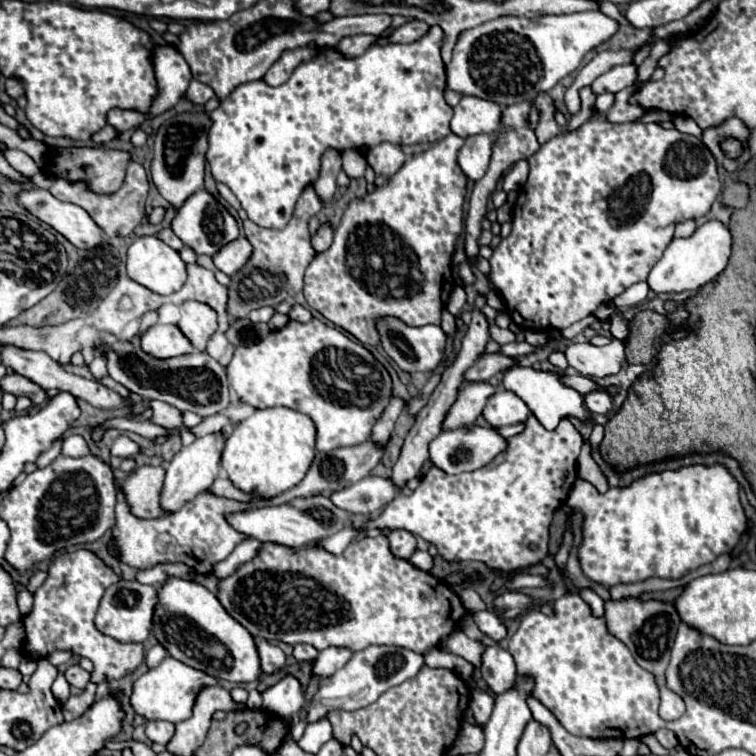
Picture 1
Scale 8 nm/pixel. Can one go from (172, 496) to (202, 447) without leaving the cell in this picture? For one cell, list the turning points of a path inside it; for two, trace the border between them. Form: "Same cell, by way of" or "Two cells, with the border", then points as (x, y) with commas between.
Same cell, by way of (198, 476)

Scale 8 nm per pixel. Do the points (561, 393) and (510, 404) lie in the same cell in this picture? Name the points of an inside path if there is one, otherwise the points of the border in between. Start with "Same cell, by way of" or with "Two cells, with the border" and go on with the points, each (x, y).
Two cells, with the border (500, 388), (510, 390), (519, 396), (527, 404), (532, 415)

